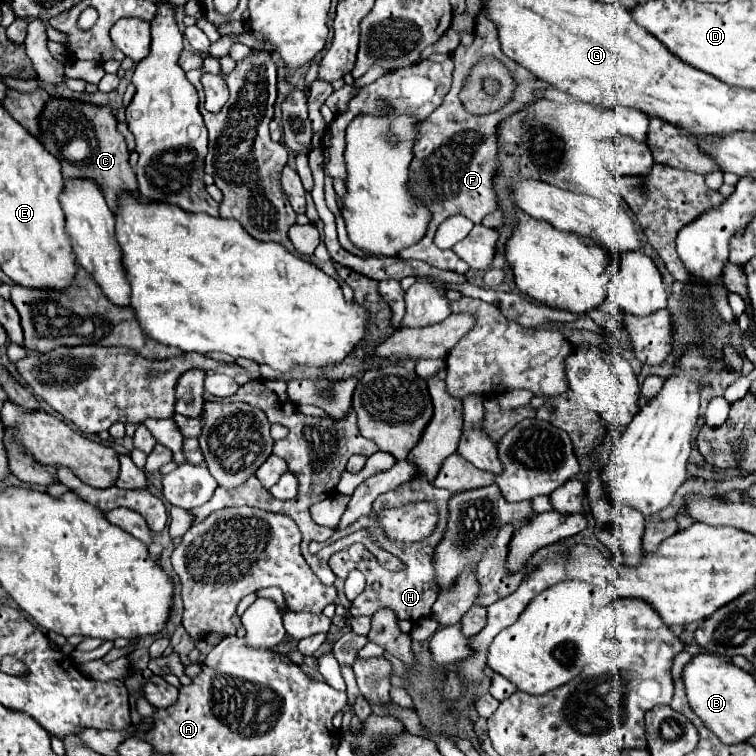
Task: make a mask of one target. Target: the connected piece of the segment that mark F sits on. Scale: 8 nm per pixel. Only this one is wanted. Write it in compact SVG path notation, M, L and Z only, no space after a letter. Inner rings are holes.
M484 11L478 13L476 23L478 25L474 27L472 45L468 45L468 47L458 45L454 49L454 55L452 55L454 81L452 81L450 93L444 97L442 105L430 115L430 119L426 119L418 125L418 141L414 145L414 159L412 159L412 167L410 167L410 173L412 173L410 191L414 191L414 195L418 195L424 203L428 203L434 219L430 221L426 237L420 243L416 243L414 247L400 253L402 259L420 259L420 261L428 263L430 267L454 271L458 275L466 275L466 271L470 267L454 251L438 249L434 245L434 233L436 233L438 225L452 215L462 213L464 217L474 217L476 225L478 225L478 223L482 223L486 213L492 213L498 207L498 195L496 195L496 189L494 189L494 177L500 169L500 163L498 163L498 133L496 133L498 125L504 119L508 119L512 113L534 105L540 99L538 91L552 87L550 83L538 79L536 75L532 75L522 65L514 63L512 59L508 59L502 53L496 25L484 15ZM480 55L494 55L504 65L508 65L510 71L516 75L516 79L522 79L522 83L518 83L518 91L514 93L512 103L508 103L504 109L490 113L490 115L476 117L476 115L470 115L468 111L462 111L462 103L458 103L458 91L462 89L462 83L466 81L470 67L476 63L476 59Z

